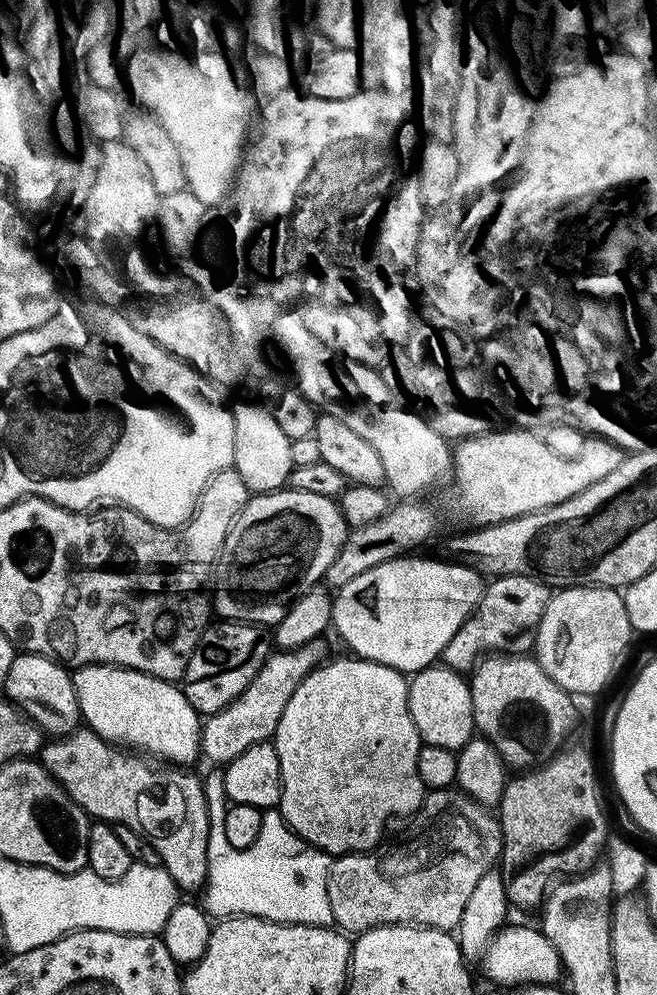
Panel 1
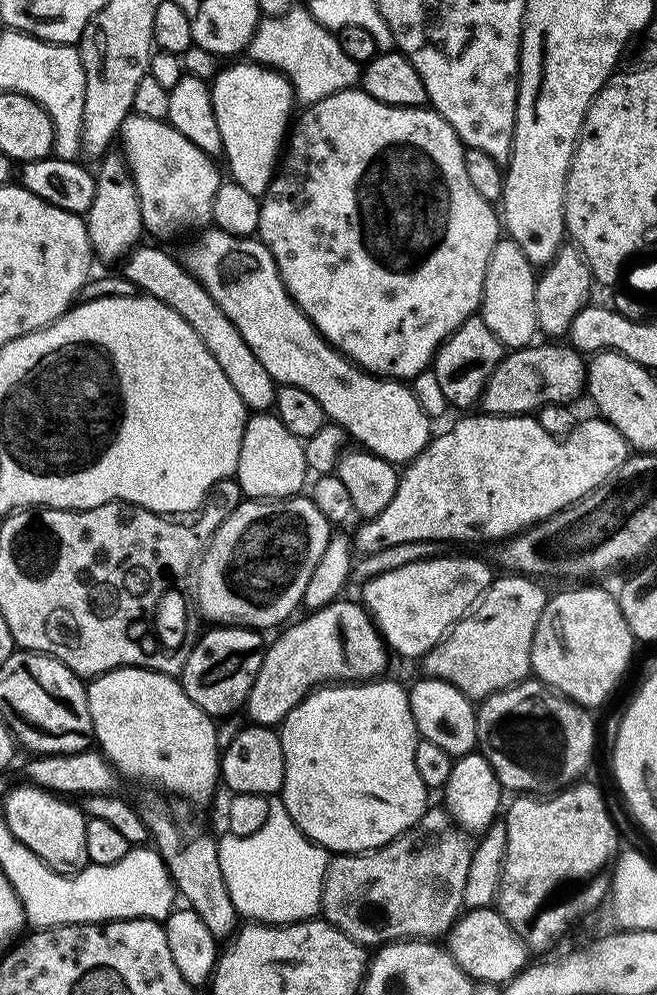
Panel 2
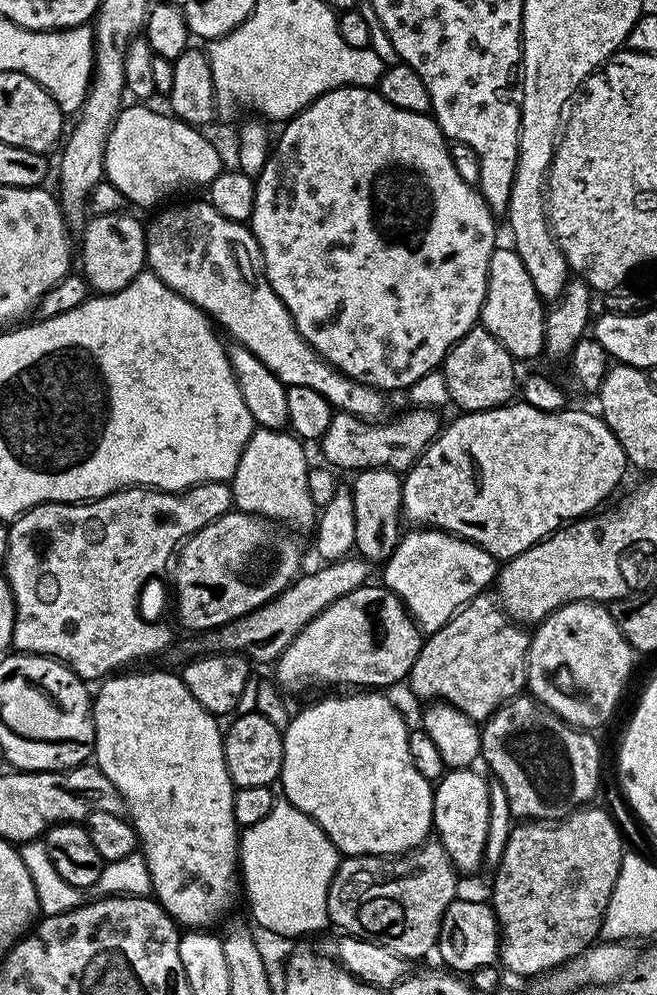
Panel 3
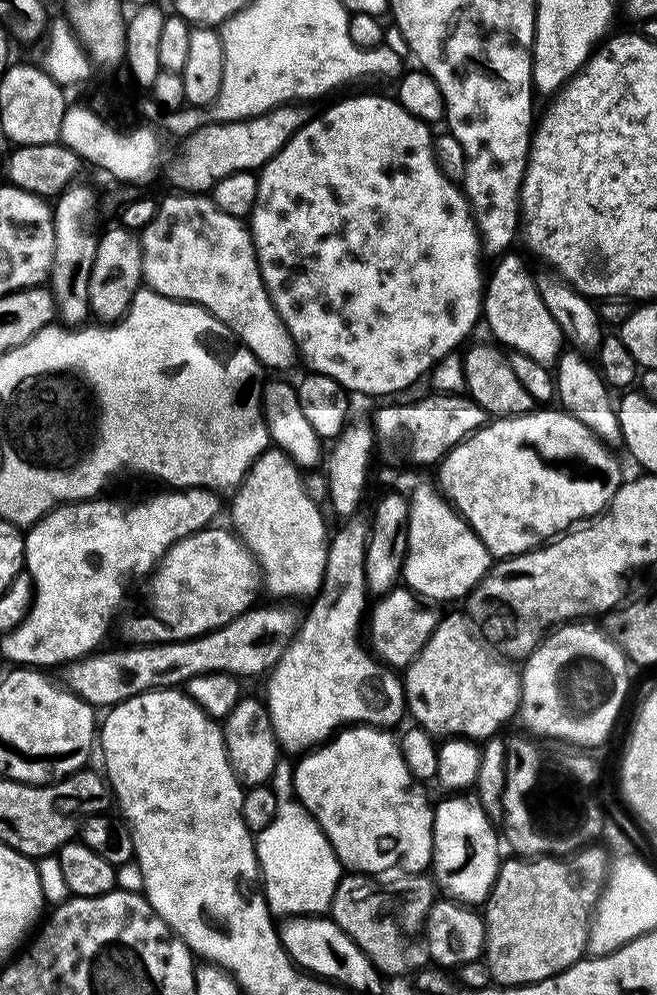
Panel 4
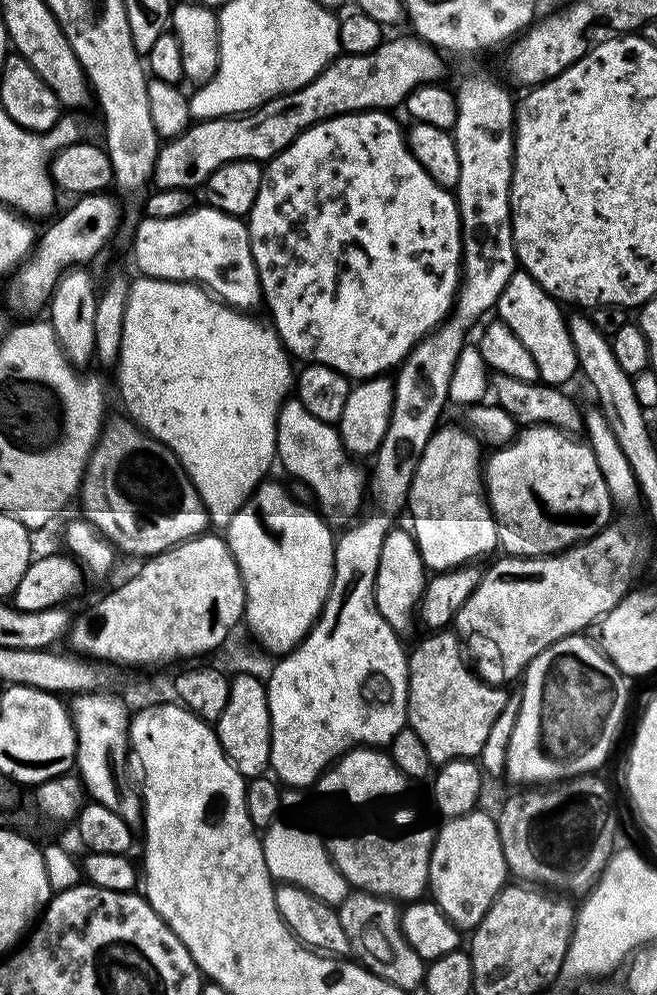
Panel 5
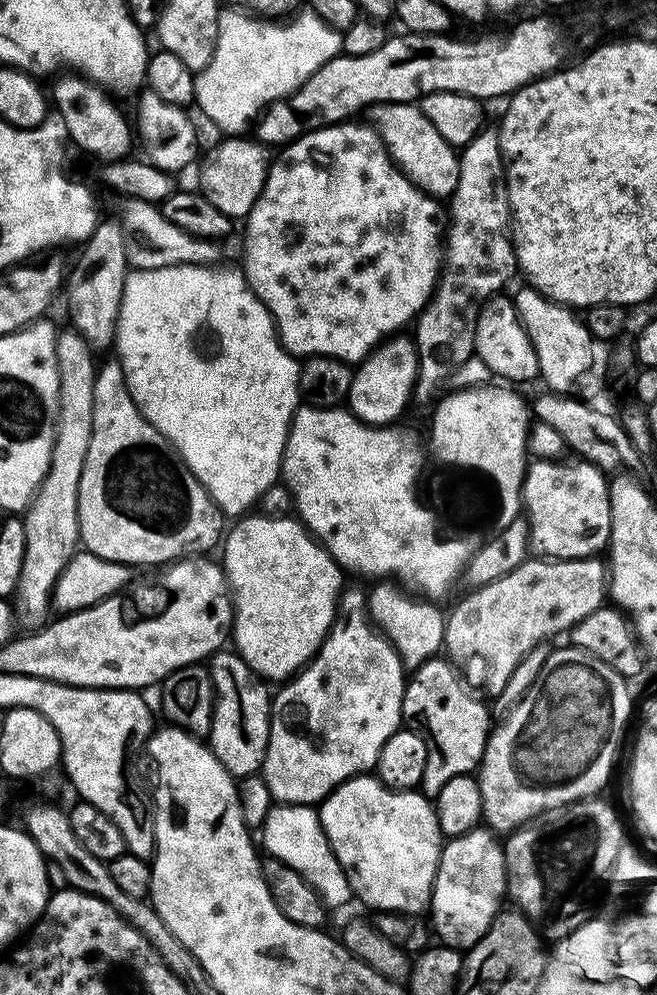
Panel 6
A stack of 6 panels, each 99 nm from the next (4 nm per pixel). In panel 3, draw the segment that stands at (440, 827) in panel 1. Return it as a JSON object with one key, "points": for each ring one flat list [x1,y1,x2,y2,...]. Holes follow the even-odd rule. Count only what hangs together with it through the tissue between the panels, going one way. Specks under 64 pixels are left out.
{"points":[[425,850,419,856,406,856,403,858,385,858,382,860,354,860,345,859,341,863,338,874,334,878,334,886,330,886,330,902,328,903,328,914,331,923,337,924,346,935,356,944,368,944,372,948,378,948,382,952,389,952,392,956,397,956,403,960,423,961,424,956,433,955,436,948,436,935,438,934,438,926,440,925,440,915,442,910,448,905,449,900,453,899,454,880,450,875,449,864,443,855,439,856,436,852]]}

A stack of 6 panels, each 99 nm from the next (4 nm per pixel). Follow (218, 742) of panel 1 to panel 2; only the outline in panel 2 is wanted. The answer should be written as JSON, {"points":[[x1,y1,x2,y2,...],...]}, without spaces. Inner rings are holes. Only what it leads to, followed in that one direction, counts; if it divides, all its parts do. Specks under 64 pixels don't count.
{"points":[[337,598,325,608,309,611,304,614,308,616,302,617,297,624,289,623,283,629,285,632,273,644,271,641,265,647,262,670,258,670,258,678,254,678,254,686,250,686,246,705,246,713,248,712,249,716,247,719,251,723,279,726,284,723,290,710,298,706,298,702,305,700,309,692,315,692,321,686,328,686,333,682,367,682,385,675,384,667,388,664,390,652,384,643,383,636,363,603,355,599,354,601,344,599]]}

